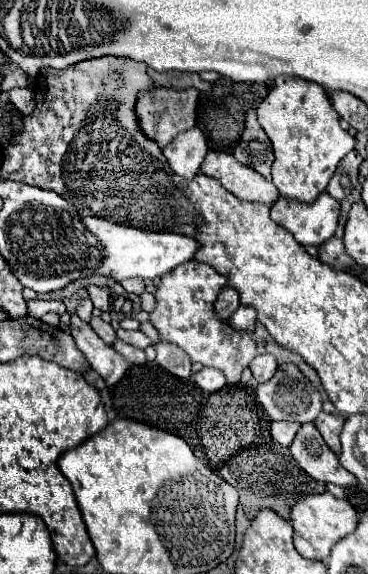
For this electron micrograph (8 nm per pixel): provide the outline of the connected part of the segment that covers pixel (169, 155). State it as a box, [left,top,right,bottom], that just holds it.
[162,127,208,179]

